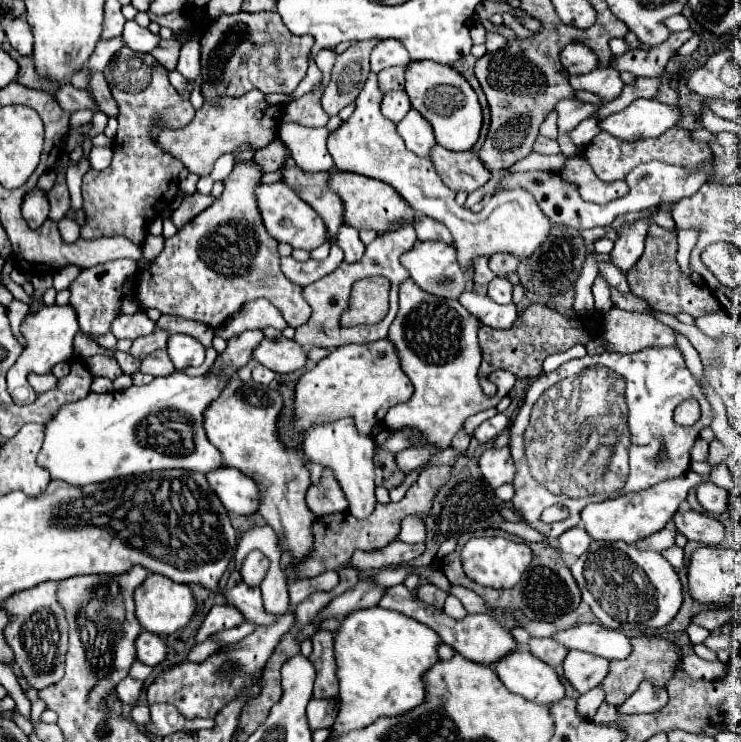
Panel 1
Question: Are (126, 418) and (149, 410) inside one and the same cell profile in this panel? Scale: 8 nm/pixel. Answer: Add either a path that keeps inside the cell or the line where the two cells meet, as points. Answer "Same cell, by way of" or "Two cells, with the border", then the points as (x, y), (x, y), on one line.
Same cell, by way of (137, 413)

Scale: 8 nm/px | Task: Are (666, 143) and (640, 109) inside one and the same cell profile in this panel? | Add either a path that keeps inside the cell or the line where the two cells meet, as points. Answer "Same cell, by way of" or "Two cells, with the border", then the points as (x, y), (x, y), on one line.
Two cells, with the border (602, 131), (612, 134), (615, 138), (622, 141), (636, 142), (643, 138), (659, 137), (667, 130), (678, 125)

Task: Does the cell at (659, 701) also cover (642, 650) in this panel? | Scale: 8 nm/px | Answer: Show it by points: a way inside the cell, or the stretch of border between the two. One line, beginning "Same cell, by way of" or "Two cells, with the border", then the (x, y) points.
Two cells, with the border (616, 705), (622, 704), (629, 698), (643, 680), (650, 680), (655, 686), (665, 687)

